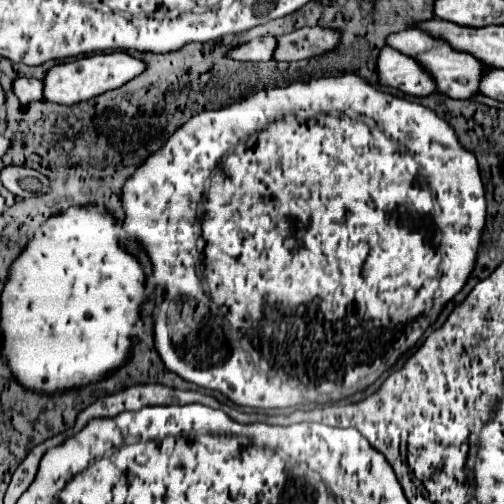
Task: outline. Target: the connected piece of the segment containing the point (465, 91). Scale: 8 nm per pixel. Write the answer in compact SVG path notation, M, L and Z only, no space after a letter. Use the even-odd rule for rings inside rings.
M412 28L412 30L390 34L386 40L386 46L396 48L398 52L404 52L406 56L416 56L416 60L420 60L420 64L424 64L424 68L432 72L432 80L436 80L436 92L440 94L446 94L450 98L470 98L472 94L478 92L478 80L480 80L480 74L486 70L486 66L470 54L452 50L446 42L434 40L422 30Z

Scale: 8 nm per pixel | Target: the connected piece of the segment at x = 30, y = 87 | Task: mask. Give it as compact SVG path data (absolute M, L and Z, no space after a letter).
M16 78L12 82L12 92L18 96L22 104L42 100L42 82L36 78Z

